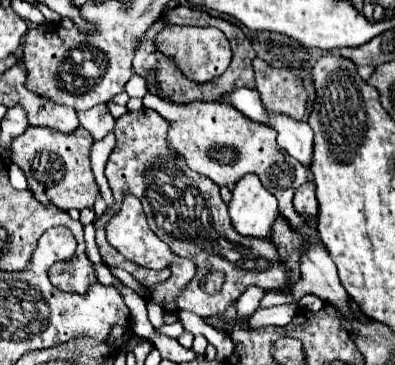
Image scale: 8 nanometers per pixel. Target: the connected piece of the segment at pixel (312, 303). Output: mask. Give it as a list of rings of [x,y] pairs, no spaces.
[[[302,296],[300,298],[300,302],[298,302],[298,306],[300,308],[304,308],[304,310],[312,310],[312,312],[316,312],[316,310],[320,310],[322,306],[324,306],[324,302],[320,300],[320,298],[316,298],[316,296]]]

